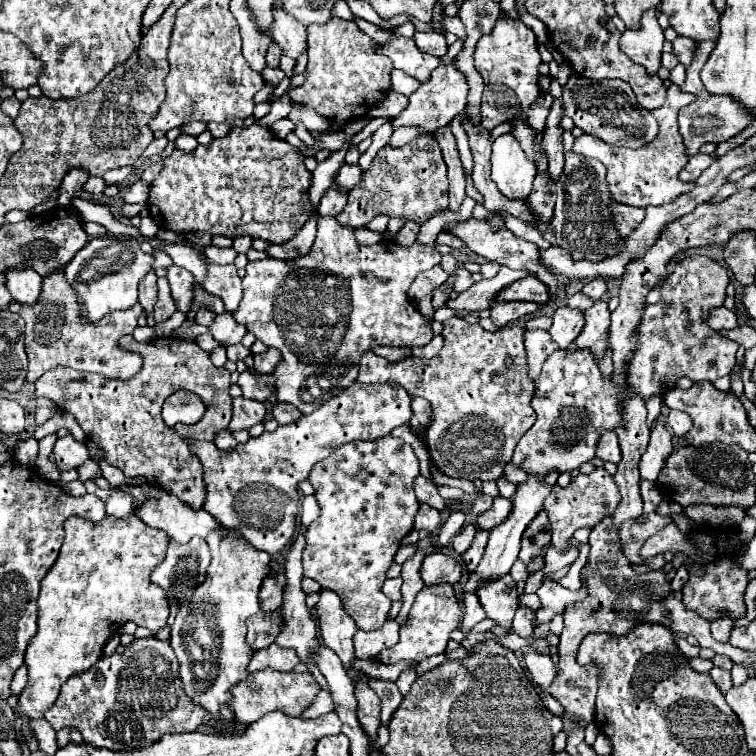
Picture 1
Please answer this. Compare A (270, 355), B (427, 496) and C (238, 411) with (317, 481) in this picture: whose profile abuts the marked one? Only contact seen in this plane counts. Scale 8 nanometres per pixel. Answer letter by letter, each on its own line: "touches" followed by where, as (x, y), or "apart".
A: apart
B: touches (413, 489)
C: apart

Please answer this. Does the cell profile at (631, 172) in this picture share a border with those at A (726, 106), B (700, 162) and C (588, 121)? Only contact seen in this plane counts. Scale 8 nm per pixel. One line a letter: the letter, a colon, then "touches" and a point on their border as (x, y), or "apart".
A: touches (677, 120)
B: touches (681, 170)
C: touches (625, 146)

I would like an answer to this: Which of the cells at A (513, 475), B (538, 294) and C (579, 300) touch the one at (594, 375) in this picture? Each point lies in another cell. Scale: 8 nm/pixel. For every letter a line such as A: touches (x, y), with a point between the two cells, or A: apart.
A: touches (520, 468)
B: apart
C: apart

